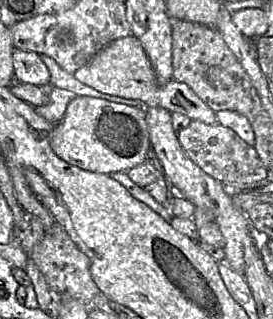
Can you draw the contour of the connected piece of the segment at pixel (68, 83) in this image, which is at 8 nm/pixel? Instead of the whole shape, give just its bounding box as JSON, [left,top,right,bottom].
[40,55,148,111]

